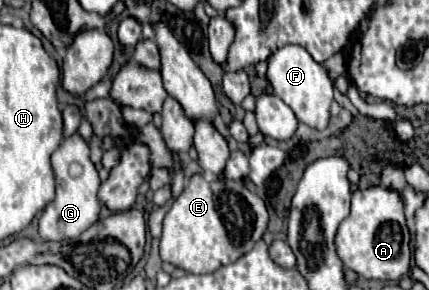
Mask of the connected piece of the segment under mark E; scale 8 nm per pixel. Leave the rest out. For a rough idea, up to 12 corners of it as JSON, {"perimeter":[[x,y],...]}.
{"perimeter":[[190,178],[164,218],[160,256],[210,274],[266,232],[242,182]]}

